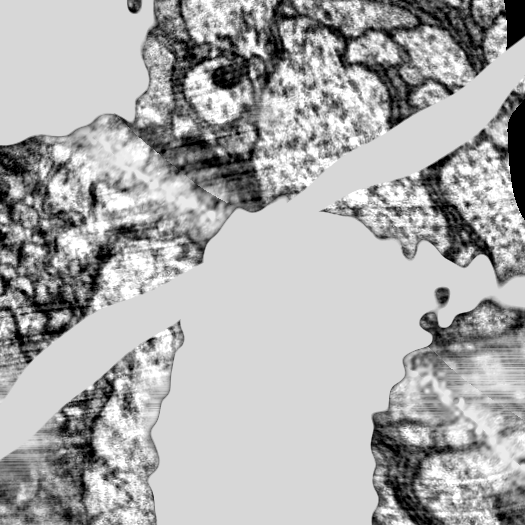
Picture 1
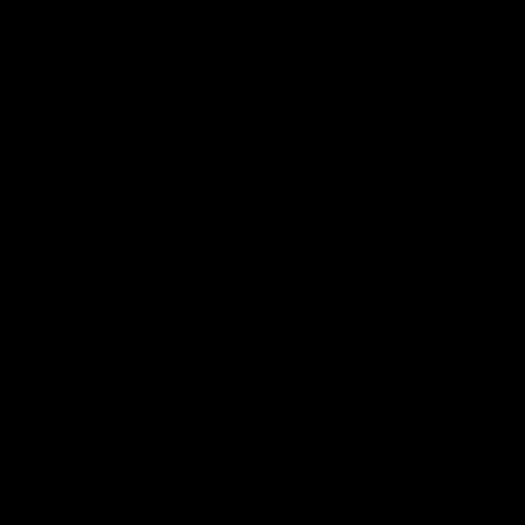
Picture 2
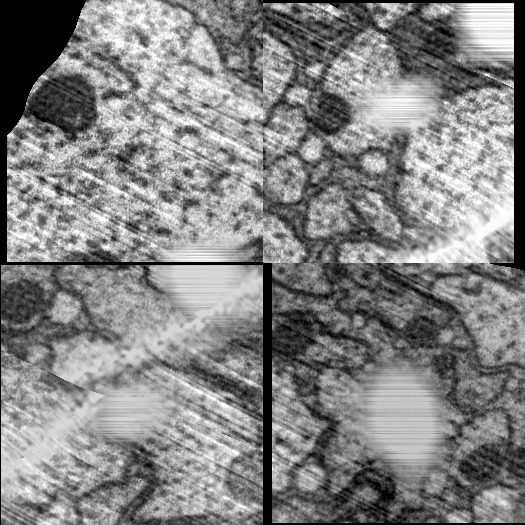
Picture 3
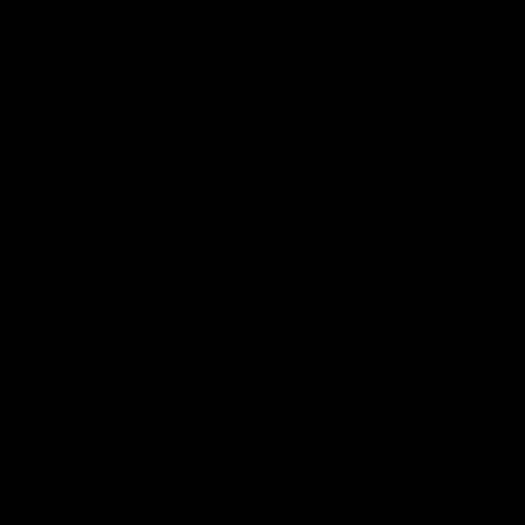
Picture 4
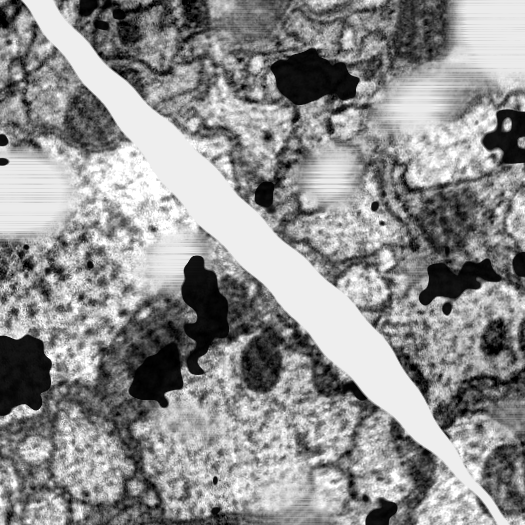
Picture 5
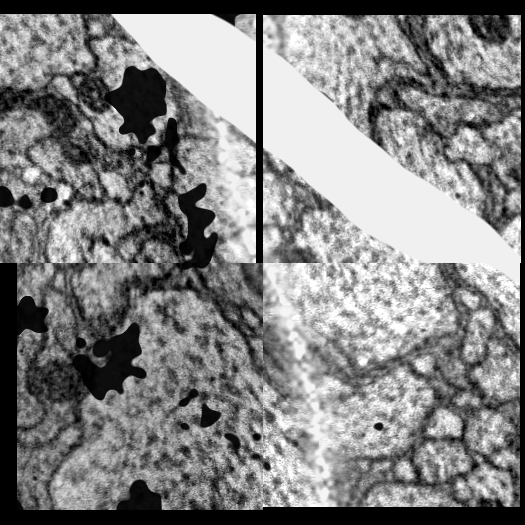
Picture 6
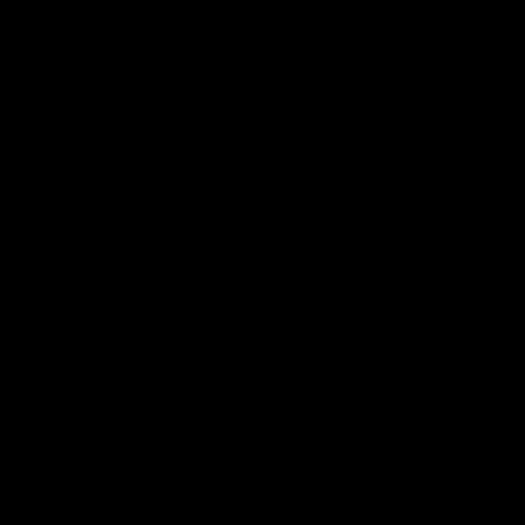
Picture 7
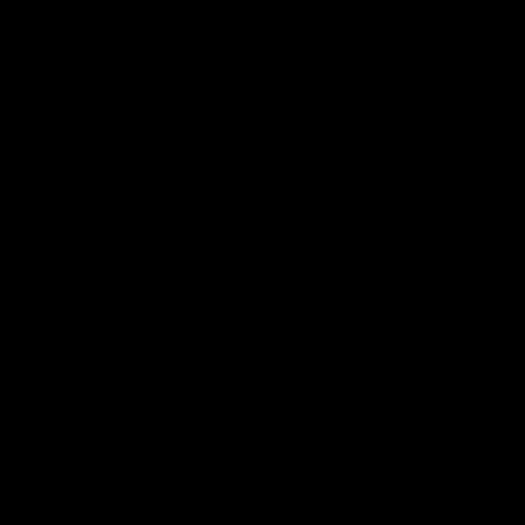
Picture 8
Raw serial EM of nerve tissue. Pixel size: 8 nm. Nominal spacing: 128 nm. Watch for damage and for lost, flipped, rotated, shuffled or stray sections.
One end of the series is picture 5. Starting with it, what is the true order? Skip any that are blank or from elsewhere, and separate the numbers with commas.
5, 6, 3, 1

